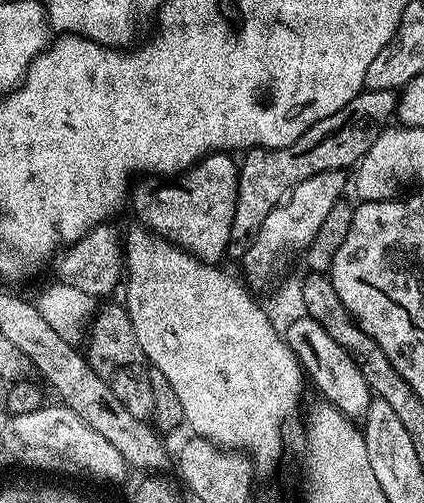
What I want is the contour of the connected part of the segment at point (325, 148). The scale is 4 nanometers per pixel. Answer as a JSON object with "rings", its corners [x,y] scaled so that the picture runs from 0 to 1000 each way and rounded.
{"rings":[[[863,175],[825,203],[809,207],[800,223],[724,254],[724,262],[715,262],[705,278],[646,298],[613,294],[590,298],[575,328],[559,340],[554,437],[545,437],[545,461],[531,493],[533,507],[542,515],[550,511],[550,517],[566,517],[578,507],[620,437],[630,437],[630,421],[656,410],[663,396],[686,382],[686,374],[696,374],[696,366],[752,342],[821,340],[840,332],[901,258],[920,249],[934,225],[936,187],[929,181]]]}

